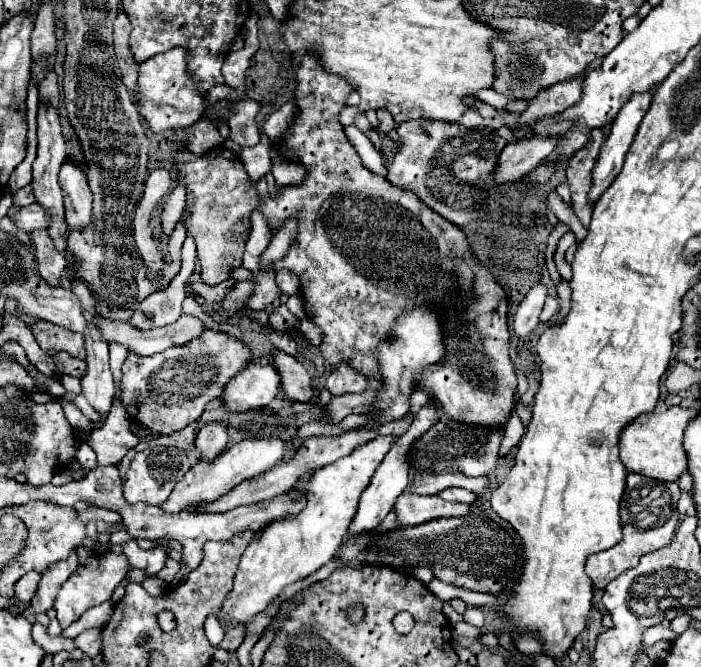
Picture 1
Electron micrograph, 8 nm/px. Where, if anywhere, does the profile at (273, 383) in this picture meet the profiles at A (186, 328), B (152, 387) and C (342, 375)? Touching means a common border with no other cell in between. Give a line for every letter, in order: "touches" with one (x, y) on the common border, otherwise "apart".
A: apart
B: touches (234, 376)
C: apart

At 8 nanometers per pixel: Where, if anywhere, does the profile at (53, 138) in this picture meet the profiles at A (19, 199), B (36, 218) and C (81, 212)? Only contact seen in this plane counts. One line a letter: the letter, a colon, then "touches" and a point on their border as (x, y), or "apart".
A: touches (33, 192)
B: touches (47, 211)
C: touches (62, 194)

